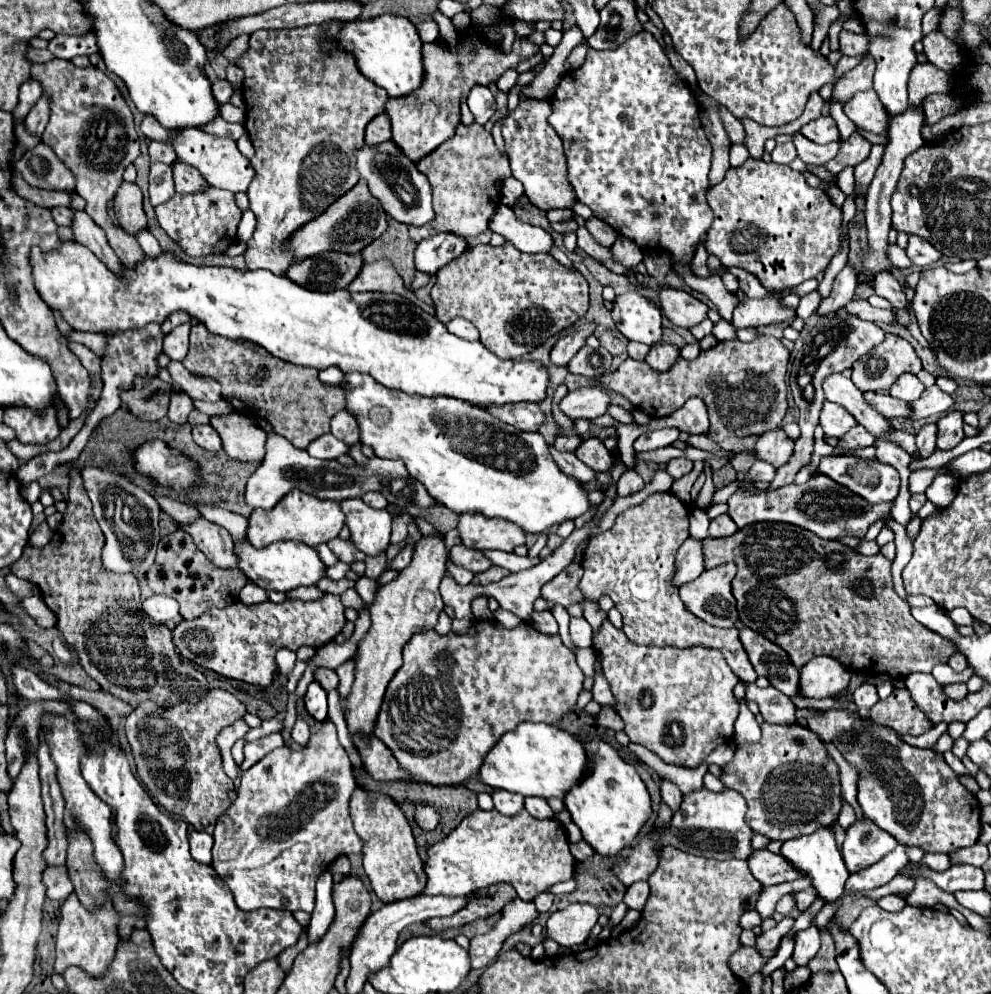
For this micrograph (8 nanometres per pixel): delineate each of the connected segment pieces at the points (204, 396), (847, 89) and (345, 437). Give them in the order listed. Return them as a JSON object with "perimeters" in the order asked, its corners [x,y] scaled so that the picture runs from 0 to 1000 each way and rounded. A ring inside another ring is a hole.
{"perimeters":[[[[174,362],[170,366],[170,374],[172,374],[174,384],[180,386],[188,396],[192,396],[192,400],[206,404],[217,404],[224,401],[220,384],[214,384],[212,380],[204,380],[204,378],[198,378],[198,376],[190,374],[184,368],[184,364]]],[[[874,56],[864,68],[860,68],[858,72],[850,74],[850,80],[842,85],[842,93],[840,99],[834,103],[836,107],[840,103],[856,103],[856,99],[860,99],[864,93],[868,91],[878,91],[880,89],[880,78],[882,78],[882,58]]],[[[343,412],[336,419],[333,435],[350,449],[363,445],[362,431],[359,429],[359,423],[355,423],[355,416],[351,416],[351,412]]]]}

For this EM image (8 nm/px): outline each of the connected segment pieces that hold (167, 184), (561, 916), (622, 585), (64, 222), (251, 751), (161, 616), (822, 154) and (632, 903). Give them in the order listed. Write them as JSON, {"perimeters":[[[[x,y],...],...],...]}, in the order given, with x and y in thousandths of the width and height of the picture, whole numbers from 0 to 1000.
{"perimeters":[[[[153,165],[151,169],[151,203],[159,207],[176,197],[174,169],[168,165]]],[[[575,909],[569,915],[563,915],[555,922],[551,938],[565,952],[579,952],[591,948],[597,932],[603,926],[603,915],[595,909]]],[[[674,495],[658,497],[648,507],[628,515],[616,533],[595,541],[595,547],[593,547],[589,561],[587,561],[589,579],[585,584],[585,594],[587,594],[589,602],[597,604],[597,606],[603,606],[605,600],[616,600],[620,610],[628,618],[628,624],[630,624],[628,636],[640,648],[682,650],[682,652],[694,652],[694,650],[723,652],[733,660],[735,670],[741,674],[741,678],[747,684],[761,686],[765,682],[765,678],[761,676],[761,672],[755,664],[755,658],[751,656],[751,650],[745,642],[745,632],[720,632],[720,630],[712,628],[710,624],[702,622],[700,618],[694,618],[694,614],[690,614],[690,606],[686,606],[684,590],[678,588],[680,575],[682,575],[680,559],[682,559],[682,553],[686,551],[686,547],[696,539],[694,531],[696,531],[696,509],[694,507],[684,503],[678,495],[676,497]]],[[[52,209],[50,211],[52,213],[52,217],[54,217],[54,221],[59,223],[59,227],[71,227],[71,223],[73,223],[73,209]]],[[[272,738],[262,742],[260,746],[248,746],[246,748],[246,767],[244,767],[244,775],[250,775],[254,769],[258,769],[262,763],[266,763],[272,755],[287,751],[285,738]]],[[[155,598],[143,606],[143,612],[149,618],[149,622],[157,628],[165,628],[170,624],[176,624],[176,626],[184,624],[180,610],[178,610],[178,604],[170,602],[170,600],[157,600]]],[[[805,133],[799,137],[799,143],[805,151],[805,159],[811,165],[823,165],[823,167],[840,161],[848,149],[848,143],[840,143],[840,145],[831,145],[831,147],[827,147],[823,143],[815,143],[815,139],[807,137]]],[[[642,887],[632,895],[630,907],[634,913],[648,916],[652,903],[654,903],[654,887]]]]}

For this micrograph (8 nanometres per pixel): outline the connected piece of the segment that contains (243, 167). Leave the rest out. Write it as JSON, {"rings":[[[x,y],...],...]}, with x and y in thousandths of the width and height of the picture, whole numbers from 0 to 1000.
{"rings":[[[145,117],[143,125],[141,125],[141,131],[145,133],[147,139],[151,141],[161,141],[161,143],[170,143],[180,161],[188,163],[188,165],[194,165],[198,171],[202,171],[202,175],[206,175],[208,183],[212,187],[218,187],[218,189],[228,189],[232,193],[248,193],[254,177],[256,177],[256,171],[252,167],[252,163],[242,155],[242,151],[238,149],[238,143],[234,139],[222,139],[222,137],[214,137],[214,135],[208,135],[204,131],[182,131],[182,133],[176,133],[176,131],[170,131],[165,127],[161,127],[161,123],[157,123],[157,119],[153,117]]]}

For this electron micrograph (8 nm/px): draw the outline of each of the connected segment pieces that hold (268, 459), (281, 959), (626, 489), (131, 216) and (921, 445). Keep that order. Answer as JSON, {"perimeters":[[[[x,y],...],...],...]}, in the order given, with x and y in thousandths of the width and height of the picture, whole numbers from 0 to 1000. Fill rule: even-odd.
{"perimeters":[[[[270,435],[268,437],[268,459],[266,465],[260,469],[260,473],[252,479],[250,487],[248,487],[248,497],[246,503],[248,507],[258,513],[274,513],[289,497],[291,493],[305,493],[309,497],[315,497],[323,503],[347,503],[347,501],[359,501],[365,499],[371,493],[381,493],[387,497],[387,501],[412,515],[430,515],[434,511],[440,509],[440,503],[436,503],[436,499],[432,497],[432,493],[428,493],[426,485],[420,485],[408,465],[400,465],[400,463],[387,463],[387,461],[375,461],[371,467],[363,469],[355,469],[349,471],[345,469],[341,463],[321,463],[315,461],[309,453],[303,453],[299,449],[295,449],[287,439]]],[[[303,944],[299,952],[293,952],[291,956],[285,956],[285,958],[281,960],[281,964],[279,964],[279,966],[281,966],[281,972],[283,972],[287,978],[293,978],[297,964],[299,964],[309,952],[311,952],[311,946],[309,946],[309,944]]],[[[640,473],[630,475],[630,477],[626,479],[626,483],[624,483],[624,499],[636,499],[636,497],[648,493],[648,491],[650,491],[650,483],[648,483],[648,479],[646,479],[644,475],[640,475]]],[[[123,183],[115,197],[115,213],[125,231],[137,235],[147,229],[147,215],[143,211],[143,193],[135,183]]],[[[934,427],[924,437],[924,449],[928,453],[930,461],[936,461],[945,453],[945,427]]]]}

